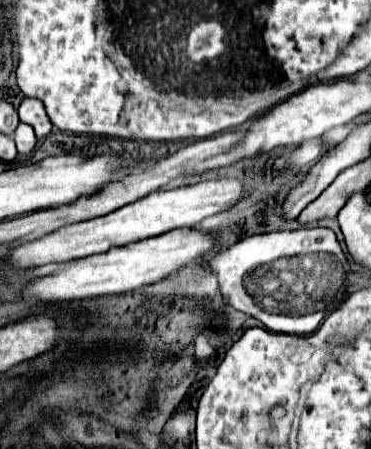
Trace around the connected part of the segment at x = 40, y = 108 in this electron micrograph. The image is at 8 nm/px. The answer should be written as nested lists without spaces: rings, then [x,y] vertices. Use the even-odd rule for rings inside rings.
[[[24,99],[22,105],[18,107],[18,115],[20,115],[22,123],[32,125],[38,139],[46,137],[52,129],[52,123],[44,111],[44,105],[38,99]]]

